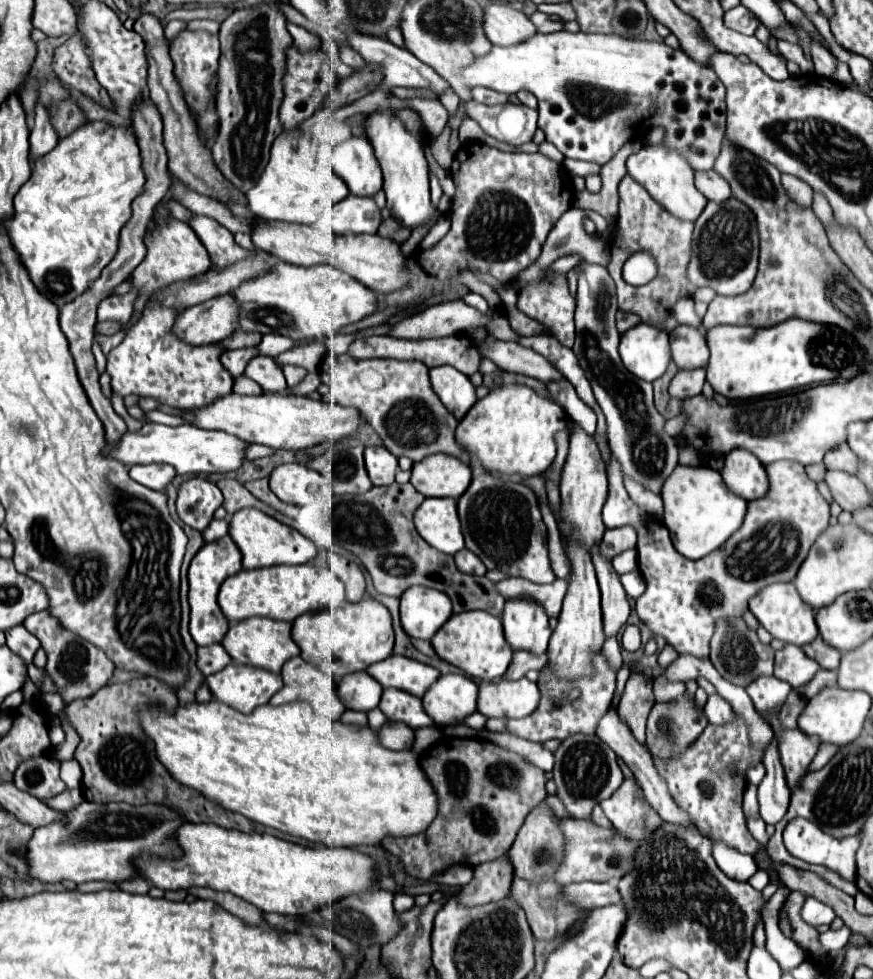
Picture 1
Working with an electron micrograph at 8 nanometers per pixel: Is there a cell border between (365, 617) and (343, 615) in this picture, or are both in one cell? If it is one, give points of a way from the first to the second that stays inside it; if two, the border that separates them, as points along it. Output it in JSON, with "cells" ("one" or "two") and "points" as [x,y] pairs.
{"cells":"one","points":[[353,625]]}

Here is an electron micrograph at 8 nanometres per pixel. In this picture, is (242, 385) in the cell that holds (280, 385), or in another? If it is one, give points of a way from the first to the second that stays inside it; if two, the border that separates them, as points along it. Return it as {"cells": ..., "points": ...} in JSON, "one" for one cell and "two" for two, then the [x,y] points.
{"cells":"two","points":[[244,374],[248,378],[254,380],[254,382],[257,382],[263,388],[263,391]]}

